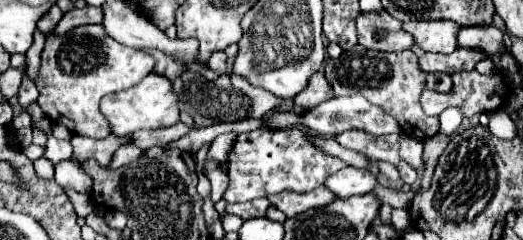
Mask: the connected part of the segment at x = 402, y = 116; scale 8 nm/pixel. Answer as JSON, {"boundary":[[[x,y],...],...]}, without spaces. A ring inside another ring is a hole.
{"boundary":[[[353,49],[341,53],[337,59],[327,59],[325,77],[331,83],[335,95],[363,95],[369,103],[385,107],[385,113],[393,115],[401,127],[401,131],[415,139],[429,139],[439,129],[439,117],[429,117],[423,113],[419,105],[419,95],[425,89],[449,93],[453,81],[447,73],[423,73],[417,63],[417,55],[413,51],[401,53],[381,53],[371,49]]]}

